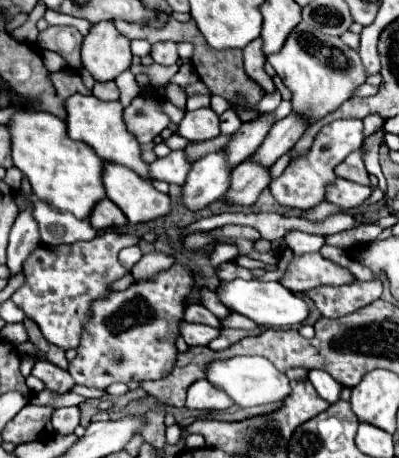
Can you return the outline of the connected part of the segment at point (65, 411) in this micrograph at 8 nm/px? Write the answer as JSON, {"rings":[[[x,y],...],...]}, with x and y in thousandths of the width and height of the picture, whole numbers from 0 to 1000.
{"rings":[[[143,891],[133,900],[133,934],[143,948],[183,948],[198,930],[198,891]]]}

